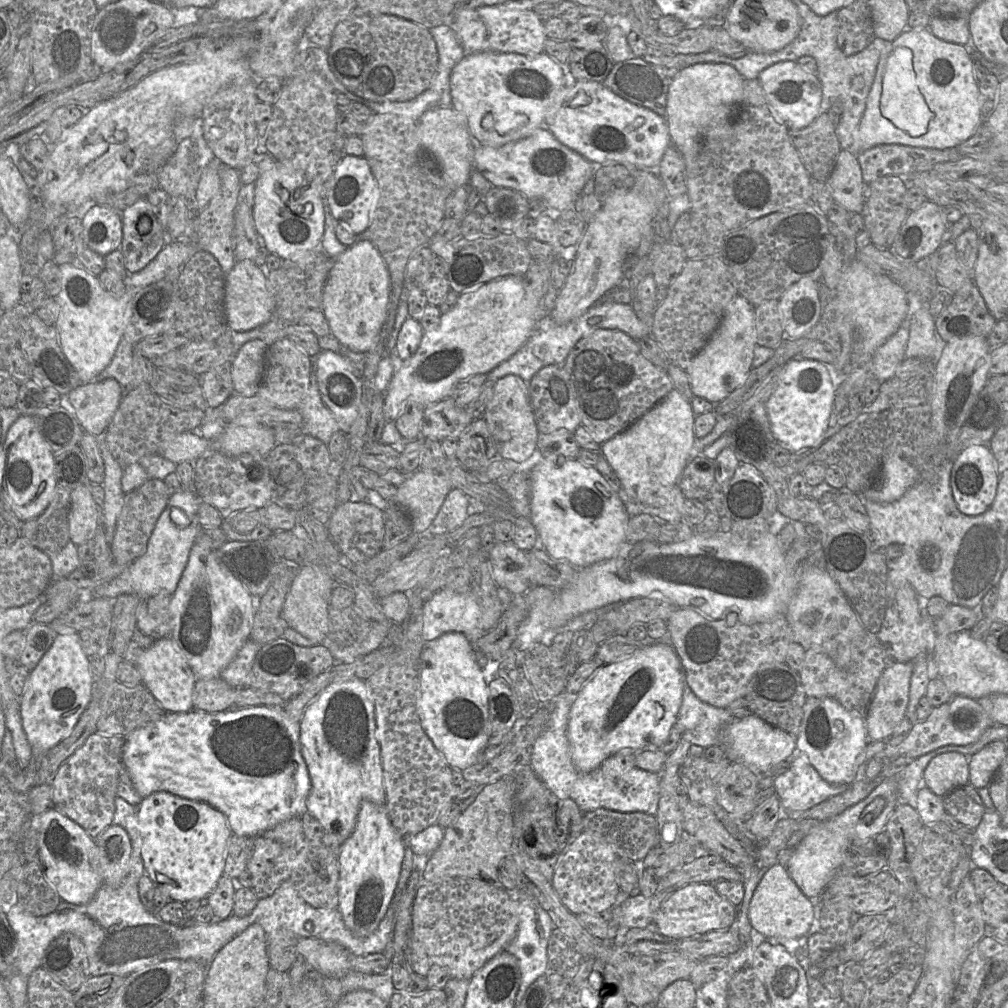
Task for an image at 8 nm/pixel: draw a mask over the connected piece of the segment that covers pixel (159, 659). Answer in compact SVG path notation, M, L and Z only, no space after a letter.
M171 638L155 640L138 661L142 684L166 712L186 713L193 709L193 692L197 681L188 662Z

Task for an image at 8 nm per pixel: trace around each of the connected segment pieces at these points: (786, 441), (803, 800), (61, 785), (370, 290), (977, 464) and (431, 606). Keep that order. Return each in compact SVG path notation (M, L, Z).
M793 358L782 368L776 389L766 402L772 436L792 453L813 451L831 427L836 391L829 370L818 360Z
M797 747L789 768L774 775L773 786L785 816L802 813L843 793L848 787L847 784L831 784L824 780Z
M93 733L61 764L52 780L53 808L80 825L93 839L97 838L107 827L113 824L115 799L118 796L118 782L121 770L125 769L122 763L124 743L125 736Z
M357 240L333 259L322 293L323 312L331 334L350 350L367 354L381 341L388 316L391 283L388 268L369 240Z
M973 444L959 451L952 460L950 485L959 510L968 516L986 512L993 504L1000 473L989 445Z
M443 589L423 606L422 638L424 642L444 633L466 634L478 627L480 607L470 592L458 593Z

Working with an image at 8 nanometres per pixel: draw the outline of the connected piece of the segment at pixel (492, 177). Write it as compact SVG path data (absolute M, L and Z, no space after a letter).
M542 126L529 136L501 147L477 147L474 153L474 169L493 187L514 189L529 200L541 199L549 209L562 212L572 208L592 176L594 165L562 144L547 127Z

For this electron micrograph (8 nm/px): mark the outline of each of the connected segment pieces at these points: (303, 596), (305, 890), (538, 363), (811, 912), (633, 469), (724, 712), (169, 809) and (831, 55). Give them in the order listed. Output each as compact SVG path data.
M312 564L301 566L290 584L280 615L288 627L317 644L322 643L329 632L329 599L333 584L333 579L323 568Z
M264 834L254 838L248 837L247 871L252 876L251 889L258 899L267 898L274 894L283 882L291 882L298 895L314 908L338 908L339 857L328 850L321 840L311 840L305 834L295 836L295 841L274 841Z
M603 300L565 324L555 323L552 317L543 319L540 324L536 325L526 343L513 356L489 372L487 379L496 382L504 376L517 375L528 383L543 367L563 365L576 343L598 329L617 329L634 339L650 335L649 330L640 321L631 304Z
M776 863L759 881L750 901L748 917L752 928L766 940L800 939L815 928L817 904L801 892L785 864Z
M673 389L630 427L601 445L600 453L604 455L618 476L622 488L631 501L643 504L661 487L678 484L682 472L689 462L690 452L696 439L694 434L695 416L690 402L677 389Z
M685 683L683 687L682 702L674 727L690 732L690 742L692 744L708 747L721 742L722 730L733 721L733 716L727 709L711 706L700 700L691 688Z
M158 791L143 798L138 806L138 821L145 874L155 887L166 891L174 901L206 900L224 874L227 849L233 834L224 814L207 803Z
M800 6L798 10L801 26L797 37L786 47L775 52L761 53L750 51L740 58L731 58L710 50L708 52L688 54L687 65L695 63L725 63L734 67L746 80L758 79L760 73L777 62L797 61L802 56L812 56L817 63L817 77L822 86L821 113L828 112L834 101L840 103L839 123L835 127L836 135L842 149L849 148L856 138L856 130L863 116L866 99L873 84L876 68L881 52L891 42L874 37L862 51L846 56L837 46L837 11L820 16L808 6Z

